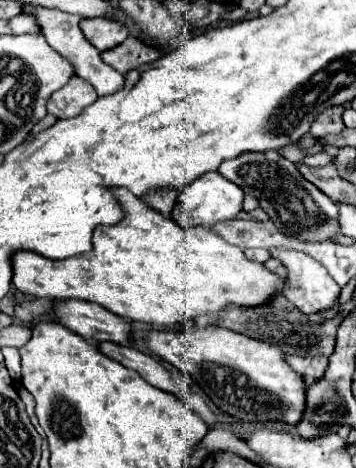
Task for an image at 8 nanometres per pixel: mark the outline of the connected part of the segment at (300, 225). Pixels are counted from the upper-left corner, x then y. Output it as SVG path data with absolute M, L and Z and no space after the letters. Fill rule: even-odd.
M270 150L268 154L242 154L240 158L234 158L234 162L224 162L224 166L220 166L220 174L240 186L244 194L254 196L282 234L300 240L326 240L328 234L338 234L334 202L312 182L308 182L298 172L294 162L282 158L278 152Z

